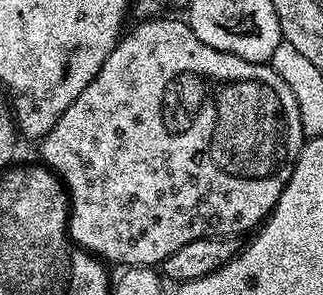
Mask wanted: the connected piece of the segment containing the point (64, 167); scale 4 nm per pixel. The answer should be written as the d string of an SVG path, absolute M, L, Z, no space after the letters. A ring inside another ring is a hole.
M147 17L135 30L127 29L121 35L111 54L104 60L99 74L84 88L80 96L69 104L52 130L40 139L43 158L41 161L62 179L62 185L66 187L70 196L68 229L71 238L83 250L107 263L115 262L118 268L154 268L165 258L172 256L176 248L184 248L184 244L192 240L215 236L242 236L245 230L253 231L269 218L270 211L280 200L294 171L294 165L298 163L298 154L304 141L296 96L270 64L249 62L240 56L220 52L204 44L204 40L200 40L196 32L192 32L189 21L158 17Z

